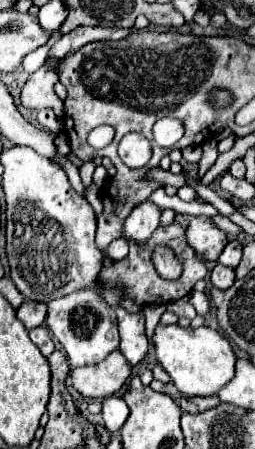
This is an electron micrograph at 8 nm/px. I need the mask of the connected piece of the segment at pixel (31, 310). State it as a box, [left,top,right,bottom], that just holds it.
[16,301,46,331]

